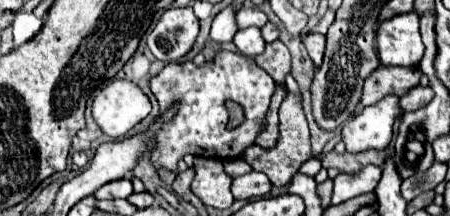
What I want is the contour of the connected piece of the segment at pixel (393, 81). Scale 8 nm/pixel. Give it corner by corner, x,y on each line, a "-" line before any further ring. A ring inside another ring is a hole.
379,66
369,80
365,80
363,86
363,98
361,104
369,106
379,102
381,98
393,94
393,96
405,96
409,88
419,86
421,70
419,68
389,68

